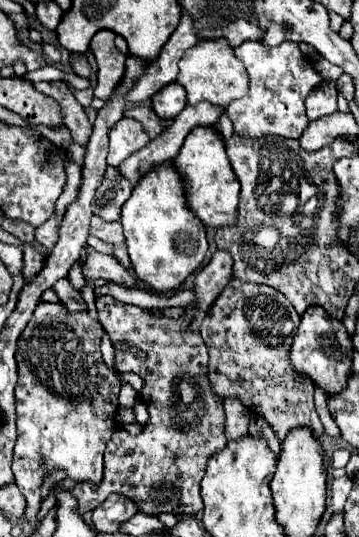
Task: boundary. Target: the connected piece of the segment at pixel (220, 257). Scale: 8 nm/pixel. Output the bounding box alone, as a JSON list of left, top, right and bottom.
[71,250,233,516]

